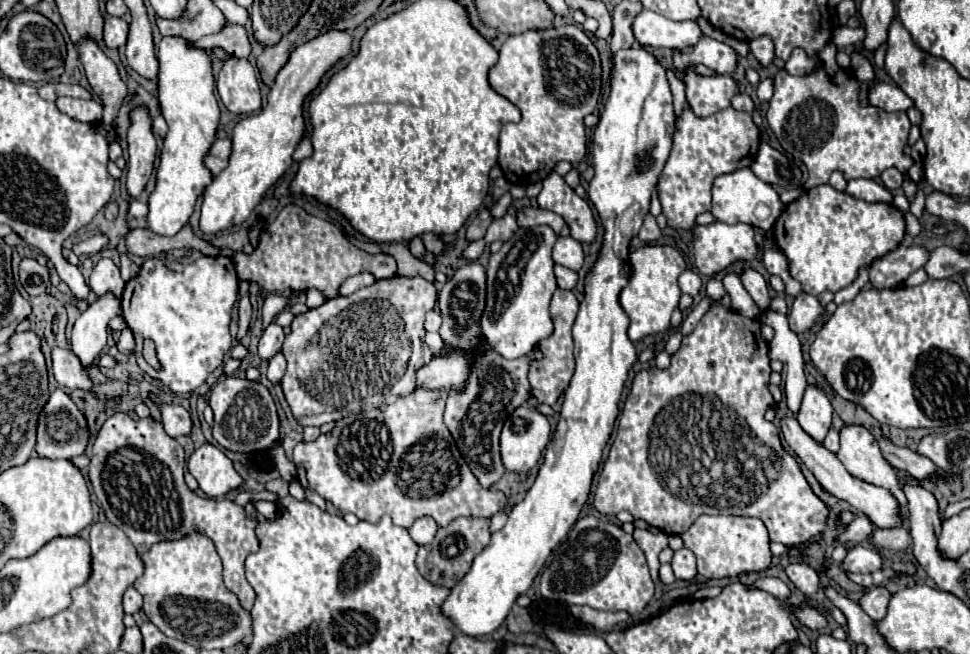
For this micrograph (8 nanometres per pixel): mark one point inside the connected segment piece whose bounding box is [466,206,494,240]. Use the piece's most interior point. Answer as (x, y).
(478, 228)

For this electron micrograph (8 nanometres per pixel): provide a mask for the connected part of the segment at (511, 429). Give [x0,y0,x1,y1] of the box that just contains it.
[500,406,550,472]

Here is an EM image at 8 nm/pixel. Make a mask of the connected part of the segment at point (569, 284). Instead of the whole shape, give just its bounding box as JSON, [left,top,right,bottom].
[554,264,578,290]

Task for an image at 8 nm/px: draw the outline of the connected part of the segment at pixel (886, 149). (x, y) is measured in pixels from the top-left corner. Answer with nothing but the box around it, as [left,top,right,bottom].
[766,42,914,188]

